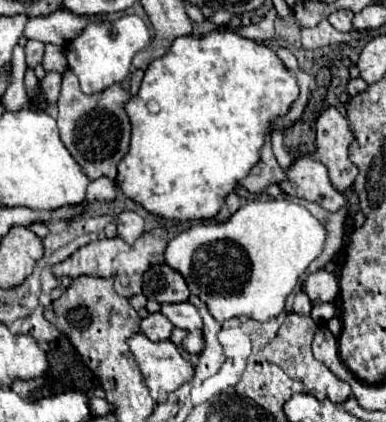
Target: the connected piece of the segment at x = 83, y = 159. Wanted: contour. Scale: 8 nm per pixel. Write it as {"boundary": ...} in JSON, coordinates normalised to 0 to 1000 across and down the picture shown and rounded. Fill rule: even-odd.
{"boundary":[[[181,166],[166,171],[161,218],[150,232],[150,308],[166,346],[233,427],[254,427],[259,417],[301,427],[306,417],[306,389],[337,355],[342,299],[321,261],[332,237],[337,223],[311,199],[228,227],[207,213],[197,175]]]}

